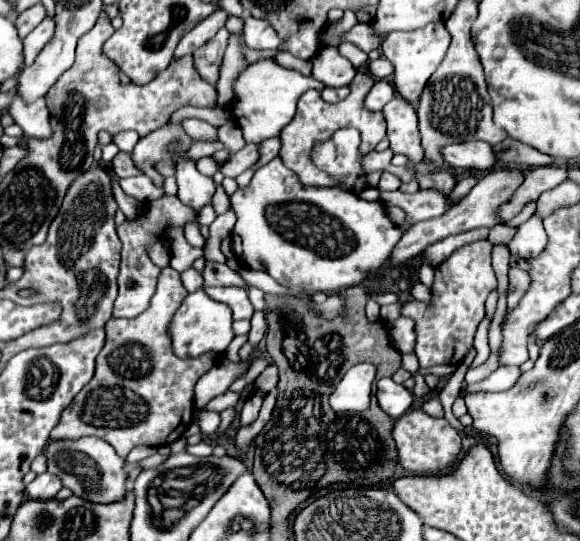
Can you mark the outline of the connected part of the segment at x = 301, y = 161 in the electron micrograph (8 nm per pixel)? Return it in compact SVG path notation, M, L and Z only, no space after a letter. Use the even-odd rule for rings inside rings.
M362 71L362 75L358 73L354 79L352 79L352 87L350 87L350 95L336 103L336 105L330 105L326 101L322 101L320 97L320 91L306 91L302 95L302 99L298 101L298 109L296 109L296 115L294 119L288 123L288 127L282 129L282 149L280 149L280 159L286 163L288 169L292 169L300 181L304 185L322 185L322 187L334 187L338 185L338 179L330 179L330 175L326 175L324 171L318 171L318 167L314 167L314 163L310 161L310 155L312 155L312 147L316 141L326 141L330 139L330 135L342 127L354 127L360 131L360 149L362 155L370 153L378 141L382 141L386 137L386 121L384 121L384 115L382 111L366 111L364 107L364 99L370 91L370 87L374 85L374 77L366 71Z

